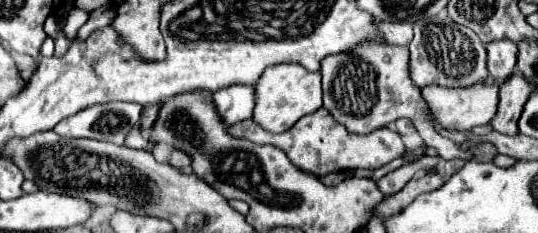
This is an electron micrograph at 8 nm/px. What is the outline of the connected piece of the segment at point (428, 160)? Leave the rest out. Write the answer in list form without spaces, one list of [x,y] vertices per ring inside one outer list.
[[[424,157],[422,161],[414,163],[414,165],[402,165],[394,171],[390,171],[388,175],[384,175],[382,179],[376,181],[376,185],[380,187],[380,191],[384,195],[390,195],[390,193],[398,193],[418,171],[422,171],[424,167],[432,167],[432,165],[440,165],[440,157]]]

